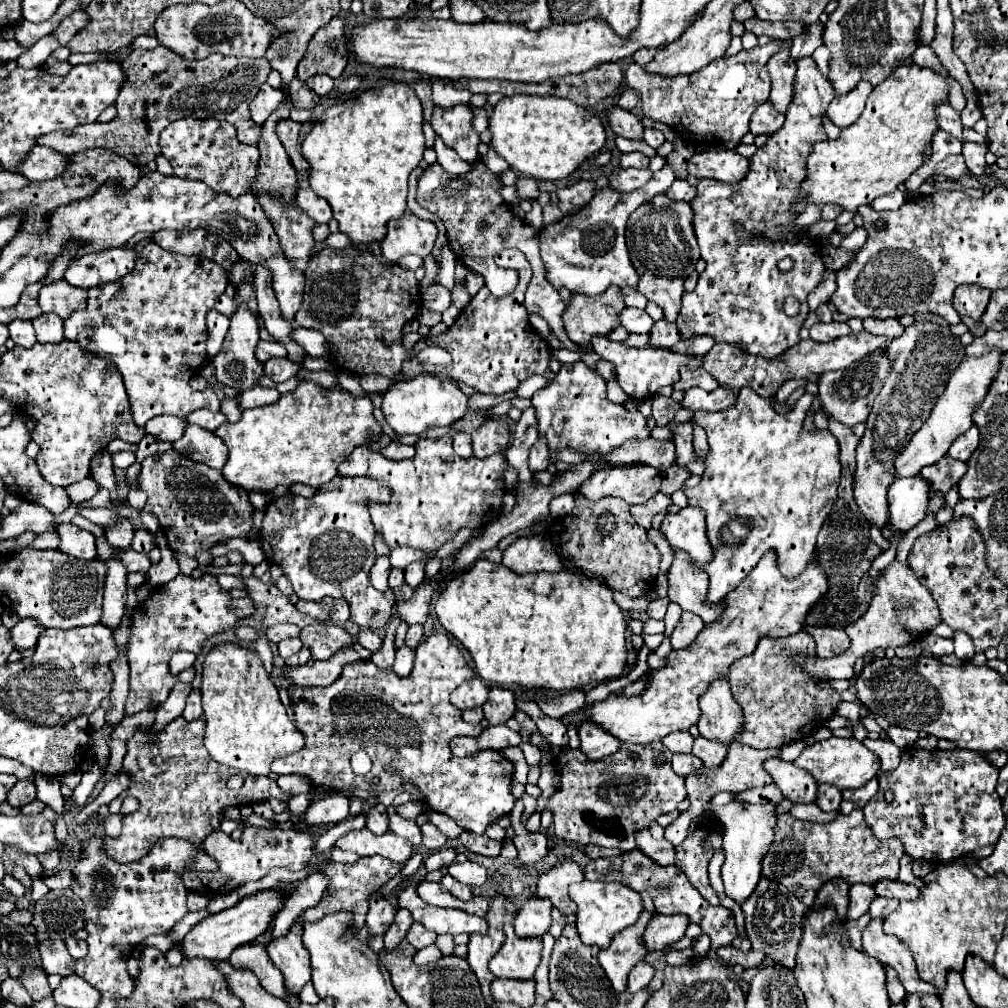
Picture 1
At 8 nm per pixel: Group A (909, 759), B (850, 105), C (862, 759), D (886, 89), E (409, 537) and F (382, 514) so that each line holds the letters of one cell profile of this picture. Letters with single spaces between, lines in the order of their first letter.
A
B
C
D
E F

